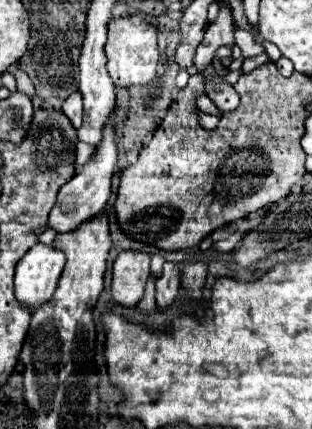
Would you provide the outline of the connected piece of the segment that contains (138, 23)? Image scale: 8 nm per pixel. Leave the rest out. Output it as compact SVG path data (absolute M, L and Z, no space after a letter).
M140 16L128 18L112 18L108 26L108 42L106 42L106 70L112 78L114 86L118 88L132 88L132 86L148 86L156 80L156 70L160 64L160 48L158 48L158 34L156 26Z

